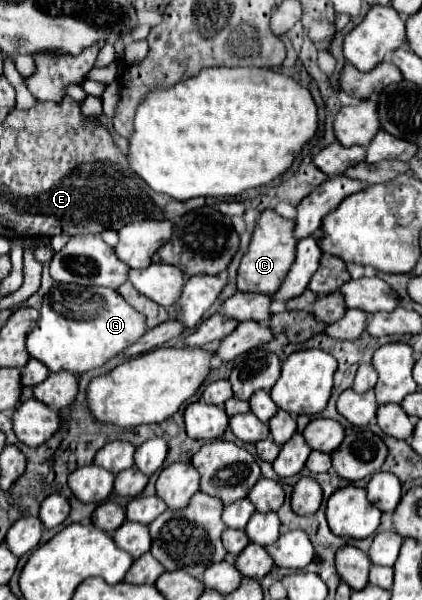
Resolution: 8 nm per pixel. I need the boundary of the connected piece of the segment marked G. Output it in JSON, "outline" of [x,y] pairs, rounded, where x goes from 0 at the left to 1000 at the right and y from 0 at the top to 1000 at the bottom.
{"outline":[[[126,472],[97,512],[88,545],[64,558],[69,592],[116,612],[116,618],[201,622],[249,608],[258,598],[291,588],[334,558],[344,558],[344,525],[329,525],[273,482],[197,478]]]}

